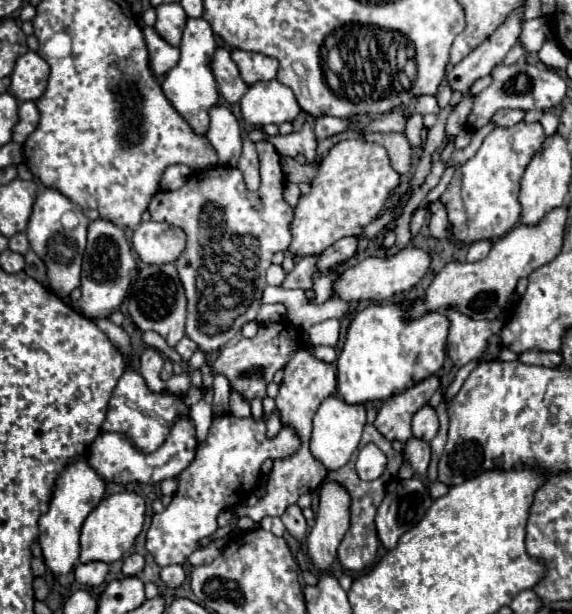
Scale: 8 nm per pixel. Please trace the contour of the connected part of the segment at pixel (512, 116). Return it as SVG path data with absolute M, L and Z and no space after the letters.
M501 109L495 113L493 121L501 127L511 127L511 125L521 123L523 117L525 117L525 111L521 111L521 109Z

